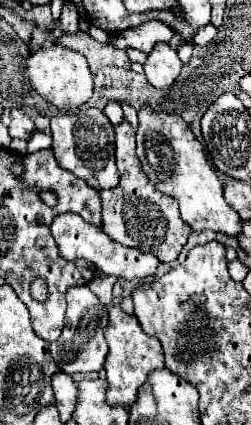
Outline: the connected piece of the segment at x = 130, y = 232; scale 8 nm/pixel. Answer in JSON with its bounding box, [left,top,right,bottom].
[98,119,192,263]

